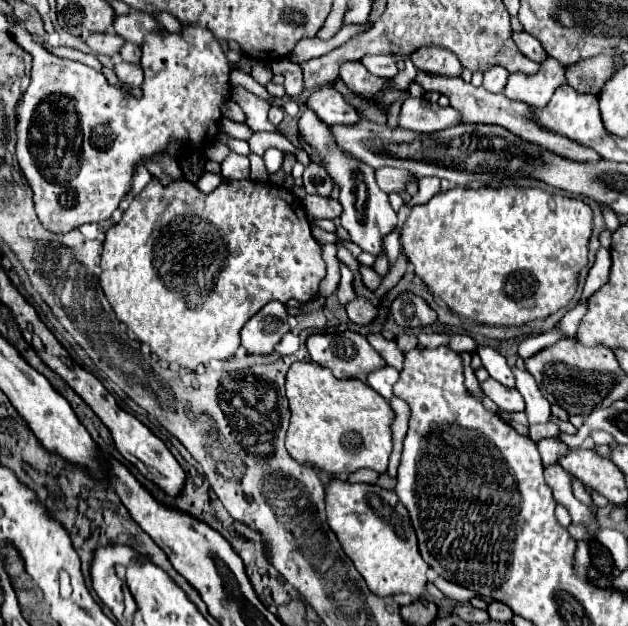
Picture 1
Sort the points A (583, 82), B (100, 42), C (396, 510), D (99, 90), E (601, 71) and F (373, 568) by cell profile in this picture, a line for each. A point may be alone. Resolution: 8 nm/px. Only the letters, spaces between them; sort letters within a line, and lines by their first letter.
A E
B
C F
D

